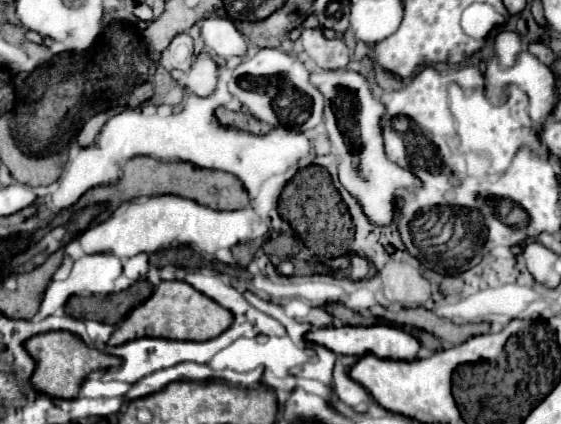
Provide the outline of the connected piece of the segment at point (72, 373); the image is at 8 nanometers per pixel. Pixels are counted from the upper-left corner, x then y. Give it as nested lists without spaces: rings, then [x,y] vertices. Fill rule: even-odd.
[[[71,332],[37,334],[37,336],[29,338],[25,346],[27,346],[29,354],[37,362],[35,374],[31,378],[35,390],[45,392],[49,396],[57,396],[57,398],[77,398],[79,388],[85,382],[85,378],[89,376],[89,372],[121,366],[121,358],[105,354],[105,352],[101,352],[97,348],[89,348],[79,336],[75,336]]]

